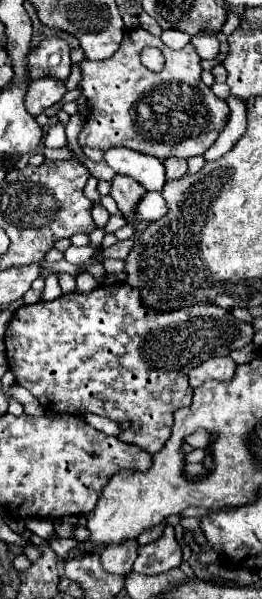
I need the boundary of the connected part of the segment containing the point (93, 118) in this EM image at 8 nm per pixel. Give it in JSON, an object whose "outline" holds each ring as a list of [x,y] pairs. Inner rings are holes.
{"outline":[[[138,27],[126,31],[114,57],[106,61],[84,59],[78,67],[82,71],[78,87],[92,105],[78,137],[82,147],[88,145],[102,151],[110,147],[128,147],[162,161],[168,157],[188,159],[210,149],[230,119],[226,101],[218,99],[212,89],[200,81],[200,57],[192,43],[182,49],[170,49],[160,37]],[[148,45],[158,47],[166,57],[166,65],[160,73],[148,71],[140,63],[140,51]]]}

